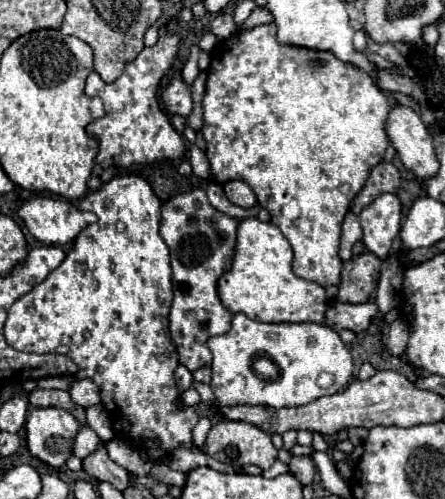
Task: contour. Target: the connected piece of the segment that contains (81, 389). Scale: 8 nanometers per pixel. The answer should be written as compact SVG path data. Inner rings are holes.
M90 378L76 380L70 390L70 396L78 406L84 406L84 408L88 408L92 404L100 404L100 390Z

